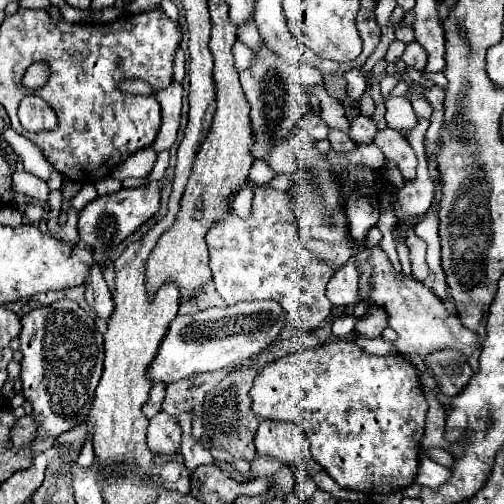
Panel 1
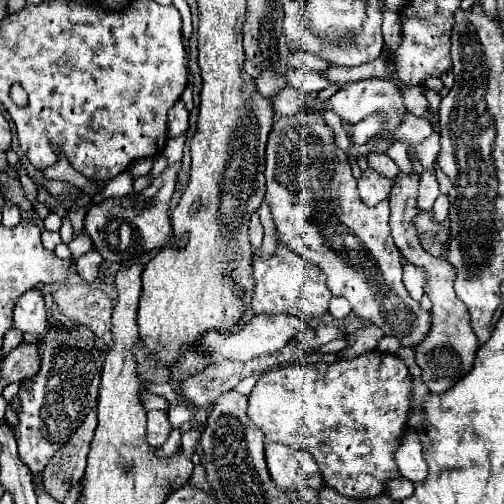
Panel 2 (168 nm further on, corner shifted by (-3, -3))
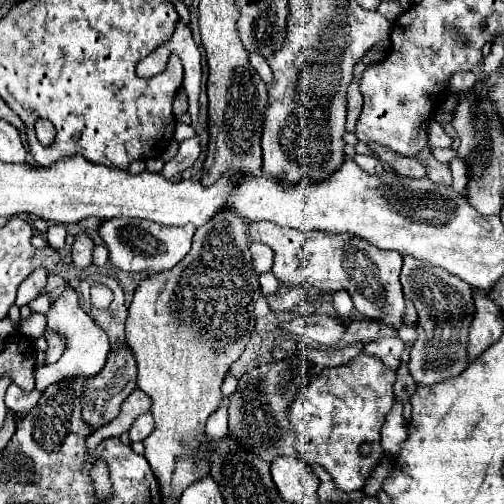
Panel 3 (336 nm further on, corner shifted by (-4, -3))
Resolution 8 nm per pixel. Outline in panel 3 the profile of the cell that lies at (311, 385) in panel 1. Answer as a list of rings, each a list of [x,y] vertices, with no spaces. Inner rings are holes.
[[[360,353],[358,357],[354,357],[344,367],[334,367],[334,369],[328,369],[328,371],[322,371],[320,375],[316,375],[310,381],[310,385],[306,387],[306,391],[300,393],[292,401],[290,419],[292,419],[292,429],[296,431],[296,449],[300,451],[304,461],[322,465],[332,475],[332,479],[340,491],[362,489],[366,479],[370,477],[372,469],[384,457],[384,451],[380,447],[380,427],[384,423],[386,413],[394,405],[394,393],[392,393],[394,379],[396,379],[396,373],[392,369],[388,369],[378,359],[374,359],[366,353]],[[362,443],[370,445],[368,457],[364,457],[360,453]]]

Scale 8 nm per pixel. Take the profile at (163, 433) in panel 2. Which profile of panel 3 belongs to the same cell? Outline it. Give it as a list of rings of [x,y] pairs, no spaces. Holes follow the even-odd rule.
[[[142,413],[130,427],[130,441],[144,441],[144,437],[148,437],[154,431],[154,419],[152,413]]]

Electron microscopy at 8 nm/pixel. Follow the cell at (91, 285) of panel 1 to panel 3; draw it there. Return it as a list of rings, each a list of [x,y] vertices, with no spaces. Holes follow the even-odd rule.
[[[86,233],[76,235],[76,241],[72,245],[72,261],[76,267],[86,269],[92,263],[92,247],[94,243]]]

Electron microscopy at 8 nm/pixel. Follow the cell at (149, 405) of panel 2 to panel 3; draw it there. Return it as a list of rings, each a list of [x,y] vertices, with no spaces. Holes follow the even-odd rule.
[[[134,389],[121,405],[119,415],[102,427],[98,431],[94,431],[92,437],[88,437],[88,451],[94,451],[94,447],[108,439],[108,437],[114,437],[114,435],[122,435],[130,429],[134,419],[142,413],[150,411],[150,401],[148,401],[148,395],[142,393],[140,389]]]

